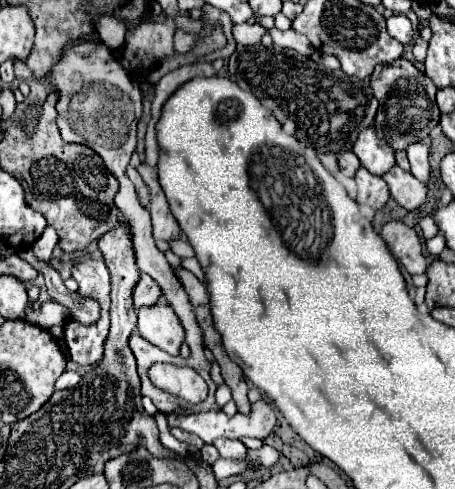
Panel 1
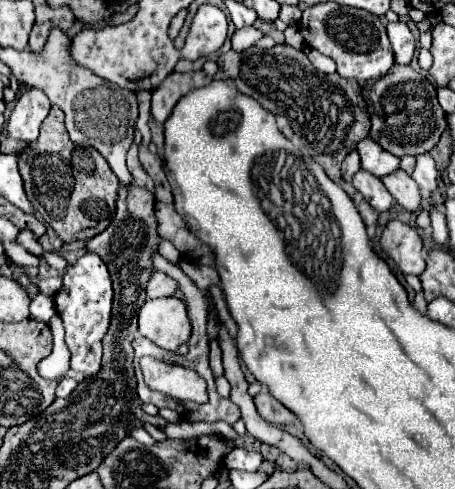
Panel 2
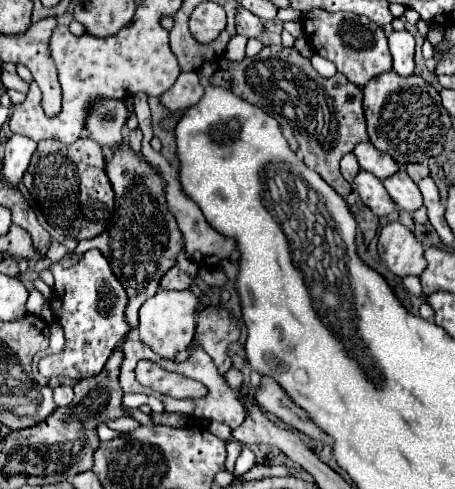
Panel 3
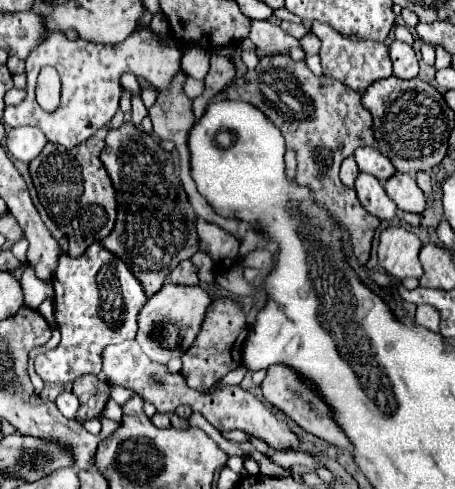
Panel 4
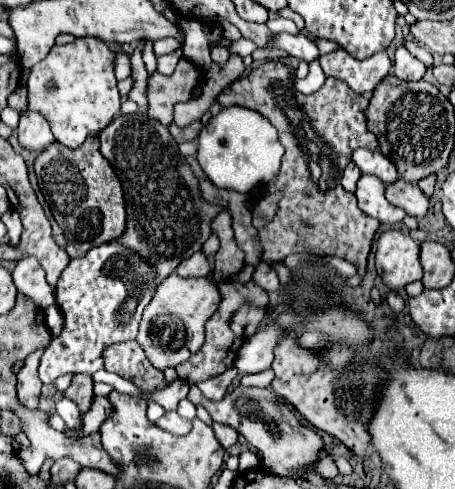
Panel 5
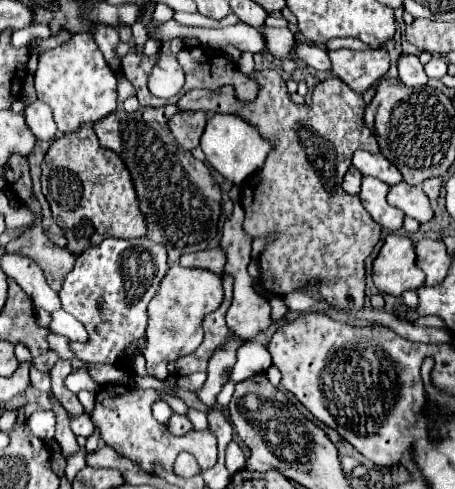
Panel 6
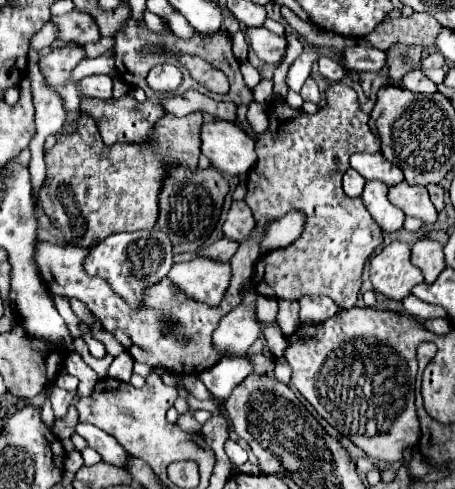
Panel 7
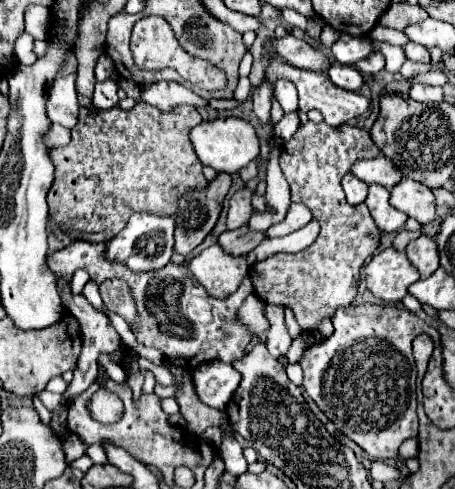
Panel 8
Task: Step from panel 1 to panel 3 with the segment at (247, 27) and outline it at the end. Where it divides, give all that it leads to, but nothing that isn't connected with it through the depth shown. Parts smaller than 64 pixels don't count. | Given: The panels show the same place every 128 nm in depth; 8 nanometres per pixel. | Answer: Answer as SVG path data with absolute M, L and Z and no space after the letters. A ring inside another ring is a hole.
M234 36L234 38L228 42L224 56L226 56L230 62L242 62L242 60L244 60L246 42L248 42L248 38L244 38L244 36Z

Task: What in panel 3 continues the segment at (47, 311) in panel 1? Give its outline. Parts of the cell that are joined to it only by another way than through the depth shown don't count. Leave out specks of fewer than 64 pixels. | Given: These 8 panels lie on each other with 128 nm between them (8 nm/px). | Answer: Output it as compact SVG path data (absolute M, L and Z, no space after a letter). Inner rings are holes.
M32 288L30 290L30 296L28 296L28 302L26 302L26 310L30 312L30 314L40 314L40 310L42 310L42 306L44 306L44 296L36 290L36 288Z

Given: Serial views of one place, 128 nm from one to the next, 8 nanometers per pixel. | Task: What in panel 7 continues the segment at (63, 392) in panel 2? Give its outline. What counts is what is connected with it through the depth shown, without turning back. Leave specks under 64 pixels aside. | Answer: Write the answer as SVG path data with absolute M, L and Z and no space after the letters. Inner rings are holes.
M78 424L76 432L88 442L90 448L94 448L102 456L102 462L114 464L118 468L126 468L126 464L130 460L130 454L124 452L124 448L116 442L114 436L106 434L104 430L100 430L92 424Z

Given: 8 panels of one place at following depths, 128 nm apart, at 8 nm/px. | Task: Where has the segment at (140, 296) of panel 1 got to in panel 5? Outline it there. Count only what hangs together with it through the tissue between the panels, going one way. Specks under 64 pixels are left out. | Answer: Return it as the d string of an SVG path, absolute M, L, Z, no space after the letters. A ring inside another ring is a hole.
M196 252L194 256L186 258L178 268L176 272L184 278L192 278L192 276L208 276L212 272L212 266L208 262L208 258L202 254L202 252Z

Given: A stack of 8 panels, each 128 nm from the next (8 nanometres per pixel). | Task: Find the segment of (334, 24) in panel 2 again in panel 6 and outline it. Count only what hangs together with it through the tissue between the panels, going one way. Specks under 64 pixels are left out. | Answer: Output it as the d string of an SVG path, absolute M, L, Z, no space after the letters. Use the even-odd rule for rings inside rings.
M384 48L376 50L334 50L330 52L332 60L332 72L344 80L348 86L352 86L354 92L368 90L374 82L378 82L390 68L390 58Z

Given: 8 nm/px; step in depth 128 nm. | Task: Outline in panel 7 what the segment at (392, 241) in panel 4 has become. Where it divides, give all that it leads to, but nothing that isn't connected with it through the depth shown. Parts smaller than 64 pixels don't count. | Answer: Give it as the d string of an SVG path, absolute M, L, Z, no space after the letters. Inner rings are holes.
M404 242L388 244L370 260L372 286L390 300L402 300L422 282L422 272L410 262L410 246Z

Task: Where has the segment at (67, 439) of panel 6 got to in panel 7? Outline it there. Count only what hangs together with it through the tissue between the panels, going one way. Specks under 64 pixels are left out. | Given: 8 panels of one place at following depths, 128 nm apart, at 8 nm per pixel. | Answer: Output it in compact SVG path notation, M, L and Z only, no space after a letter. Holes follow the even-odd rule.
M58 386L48 388L46 394L48 394L48 398L50 398L50 402L52 402L52 408L54 408L54 414L56 414L58 418L64 416L64 412L68 410L68 406L70 406L70 404L74 402L74 398L76 398L76 392L66 392L66 390L58 388Z

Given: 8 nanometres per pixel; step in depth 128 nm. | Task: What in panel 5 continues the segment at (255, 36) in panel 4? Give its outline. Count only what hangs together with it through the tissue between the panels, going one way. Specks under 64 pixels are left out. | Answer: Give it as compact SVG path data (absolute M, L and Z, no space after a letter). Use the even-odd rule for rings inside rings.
M278 34L276 36L276 44L270 44L268 48L282 48L286 50L288 54L292 54L294 58L298 60L306 60L306 62L312 62L312 60L318 60L320 58L320 52L318 52L318 46L314 40L310 40L308 36L304 34Z

